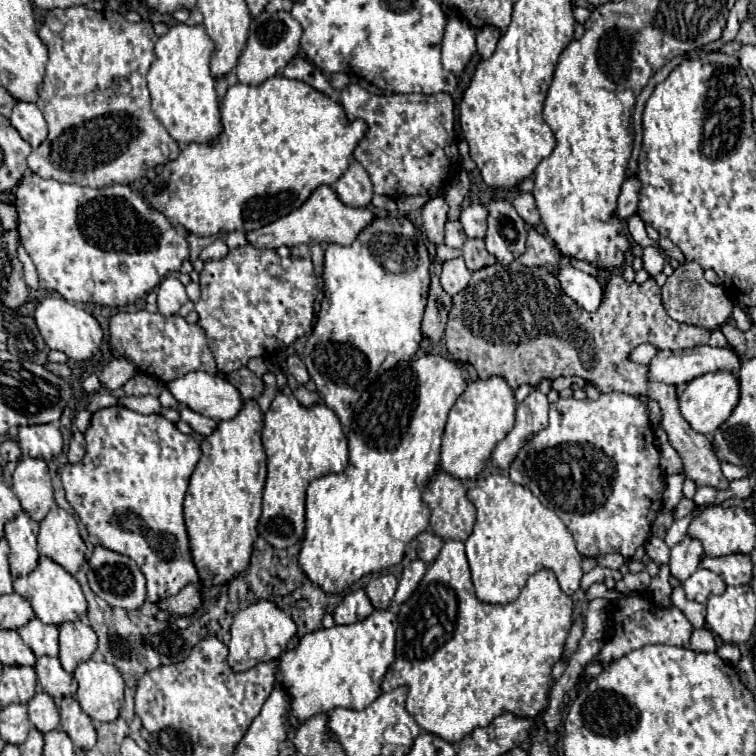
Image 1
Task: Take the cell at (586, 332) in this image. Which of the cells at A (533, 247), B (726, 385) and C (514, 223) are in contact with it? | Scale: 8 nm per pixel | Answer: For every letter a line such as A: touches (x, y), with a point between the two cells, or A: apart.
A: touches (535, 266)
B: touches (689, 423)
C: touches (506, 264)

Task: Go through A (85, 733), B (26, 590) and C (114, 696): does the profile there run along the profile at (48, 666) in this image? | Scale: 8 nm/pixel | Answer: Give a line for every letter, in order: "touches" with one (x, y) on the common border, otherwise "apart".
A: touches (66, 696)
B: apart
C: touches (77, 684)

